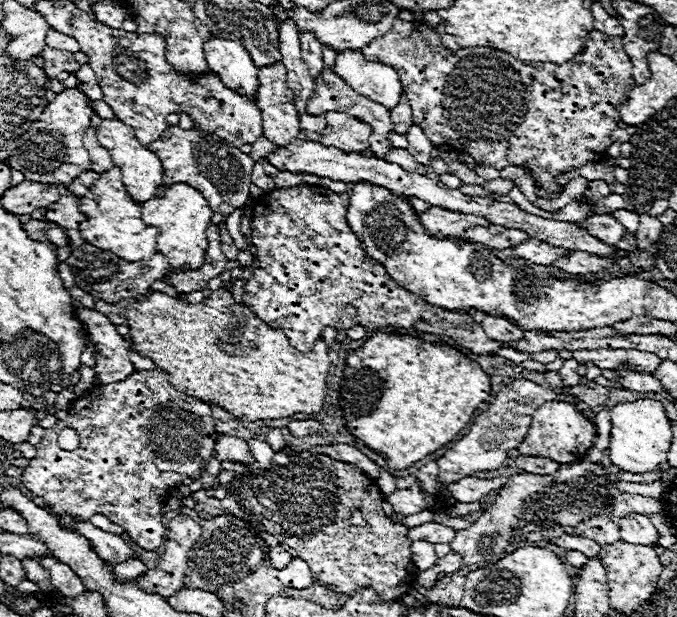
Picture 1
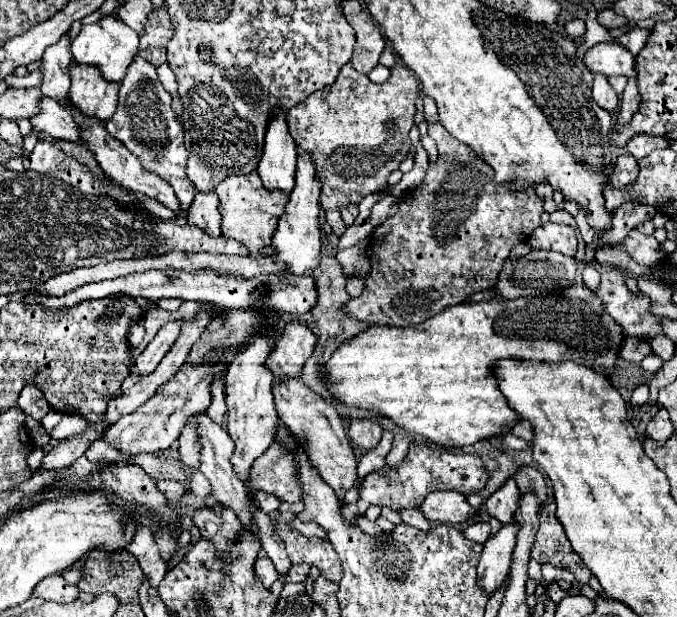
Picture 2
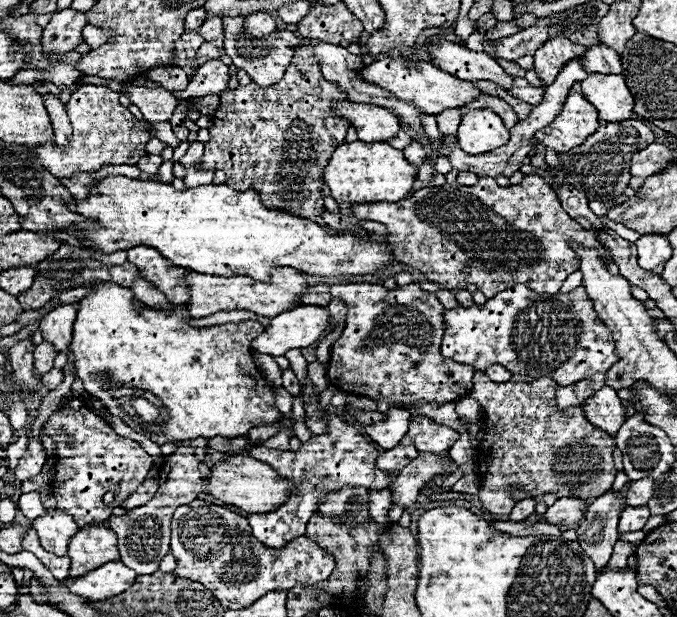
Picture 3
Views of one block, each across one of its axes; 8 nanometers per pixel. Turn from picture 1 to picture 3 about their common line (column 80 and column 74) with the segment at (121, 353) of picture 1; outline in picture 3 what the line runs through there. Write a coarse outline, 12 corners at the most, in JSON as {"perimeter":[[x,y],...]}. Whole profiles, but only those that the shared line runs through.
{"perimeter":[[60,306],[40,322],[58,352],[72,342],[76,306]]}

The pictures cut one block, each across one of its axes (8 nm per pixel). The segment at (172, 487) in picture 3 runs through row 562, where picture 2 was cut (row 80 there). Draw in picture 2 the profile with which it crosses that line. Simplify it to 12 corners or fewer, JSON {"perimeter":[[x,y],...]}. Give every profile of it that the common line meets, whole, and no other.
{"perimeter":[[136,56],[106,130],[160,178],[180,208],[184,132],[156,68]]}

